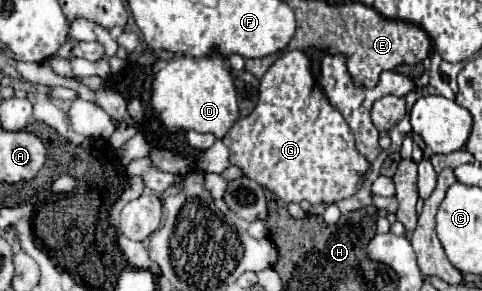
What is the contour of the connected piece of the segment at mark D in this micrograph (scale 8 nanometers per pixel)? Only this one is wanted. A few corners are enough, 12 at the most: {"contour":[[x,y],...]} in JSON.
{"contour":[[220,55],[168,61],[150,105],[166,129],[222,139],[240,117]]}

